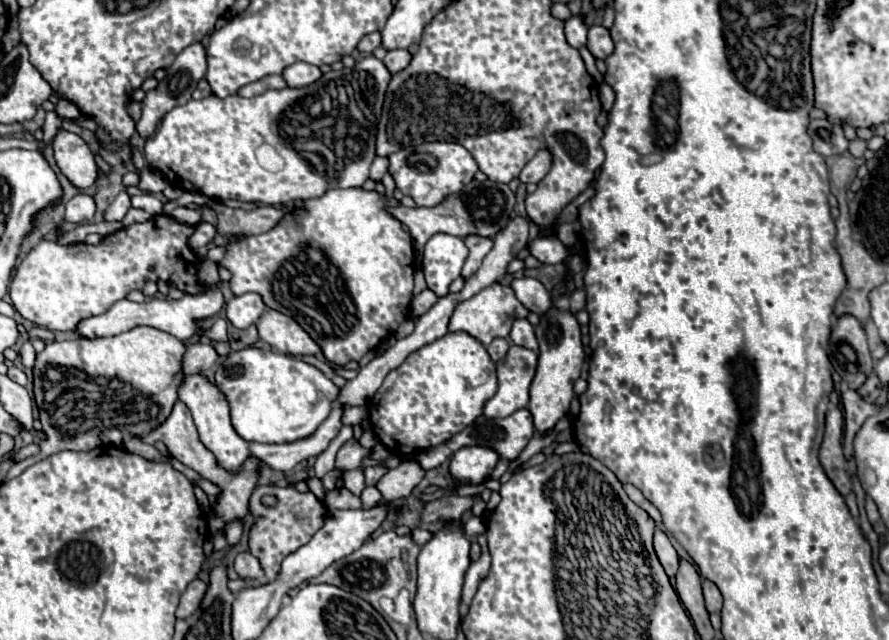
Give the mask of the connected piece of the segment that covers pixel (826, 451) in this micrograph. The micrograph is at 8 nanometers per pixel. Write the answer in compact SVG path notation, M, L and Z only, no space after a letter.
M832 408L826 412L826 434L820 448L820 464L826 476L832 480L836 490L842 496L850 494L850 478L846 474L846 460L842 454L842 412L840 408Z

